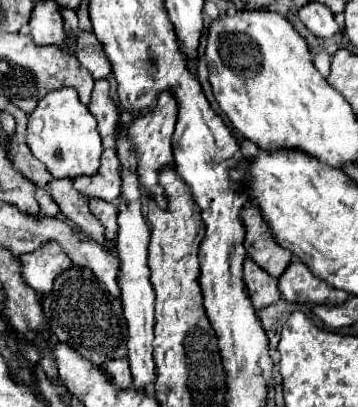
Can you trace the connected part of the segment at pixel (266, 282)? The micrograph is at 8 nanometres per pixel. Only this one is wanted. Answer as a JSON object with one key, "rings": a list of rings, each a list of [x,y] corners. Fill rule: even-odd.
{"rings":[[[245,259],[243,279],[245,279],[245,285],[247,285],[247,291],[249,291],[249,297],[251,297],[255,311],[261,311],[261,309],[265,309],[281,299],[281,293],[277,289],[277,279],[267,275],[251,259]]]}

